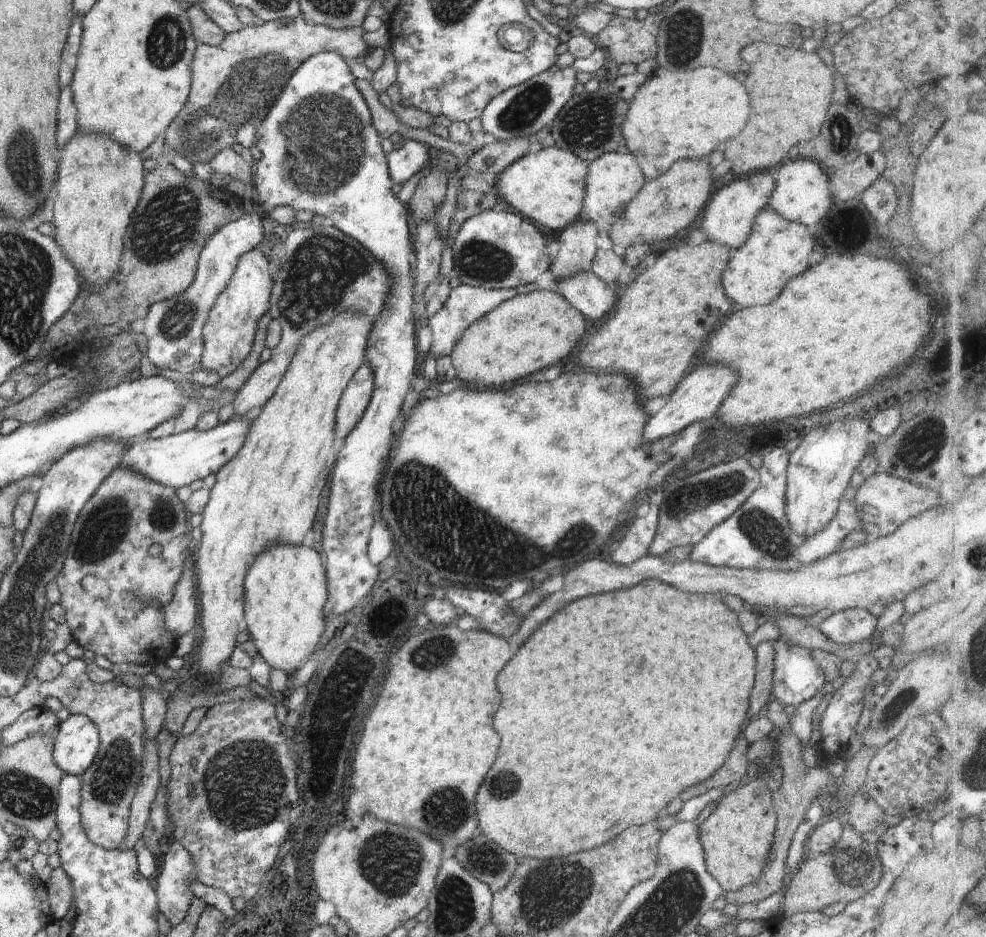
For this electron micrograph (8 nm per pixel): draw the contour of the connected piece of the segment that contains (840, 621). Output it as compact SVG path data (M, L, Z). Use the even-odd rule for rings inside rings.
M856 607L833 613L821 622L819 631L834 644L850 649L875 635L877 626L870 611Z

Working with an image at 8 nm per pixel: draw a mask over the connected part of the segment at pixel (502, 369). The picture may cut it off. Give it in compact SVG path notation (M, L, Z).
M554 290L517 294L464 331L450 354L457 382L480 389L543 372L564 360L578 342L582 344L590 329L585 316Z

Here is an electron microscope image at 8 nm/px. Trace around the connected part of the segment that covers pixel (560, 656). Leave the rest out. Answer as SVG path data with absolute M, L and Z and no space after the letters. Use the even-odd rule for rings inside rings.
M646 579L640 582L634 588L620 590L620 592L610 592L610 594L600 594L600 596L590 596L584 600L576 600L572 604L567 604L564 610L555 612L544 624L541 624L527 639L526 642L518 649L514 649L514 655L510 662L498 673L498 690L502 694L502 704L498 712L494 714L494 728L502 738L502 746L496 754L496 762L490 768L488 774L484 777L475 798L475 809L479 824L480 834L487 836L490 840L498 843L504 850L516 855L521 860L532 859L548 860L548 858L560 858L568 856L580 850L590 850L596 848L608 840L616 838L624 829L631 826L642 826L646 823L652 823L658 816L665 812L667 804L676 798L683 790L690 788L692 785L701 783L703 780L710 778L726 762L730 751L734 748L736 738L740 731L744 730L748 724L748 709L751 690L755 683L755 650L750 646L747 634L741 629L737 613L729 609L723 602L724 595L721 593L712 594L686 594L676 590L674 586L668 586L665 582L656 579Z

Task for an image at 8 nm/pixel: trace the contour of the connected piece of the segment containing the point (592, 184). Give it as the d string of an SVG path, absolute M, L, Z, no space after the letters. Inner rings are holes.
M603 154L588 165L583 219L594 222L602 230L610 228L645 182L643 170L638 166L633 154Z

